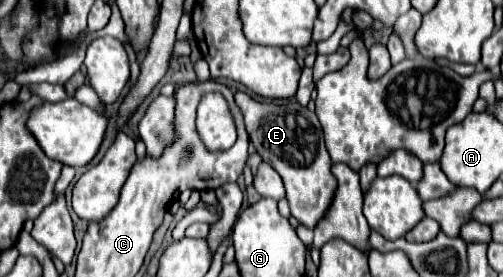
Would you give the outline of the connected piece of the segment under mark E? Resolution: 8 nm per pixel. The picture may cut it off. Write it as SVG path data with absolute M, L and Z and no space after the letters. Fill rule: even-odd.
M237 92L235 102L245 116L245 128L255 150L283 178L291 216L303 226L315 228L329 210L337 190L337 180L331 174L331 158L323 140L323 128L315 112L299 106L295 100L281 106L273 102L257 102L245 92Z

